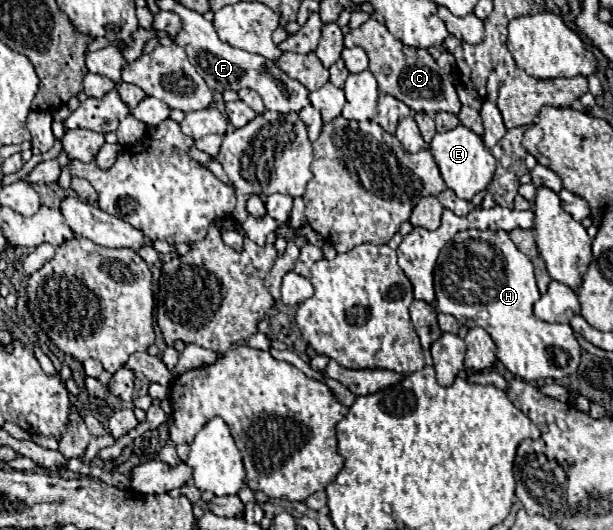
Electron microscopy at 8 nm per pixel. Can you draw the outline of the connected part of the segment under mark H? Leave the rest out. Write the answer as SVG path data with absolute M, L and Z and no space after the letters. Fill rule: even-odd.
M466 229L452 237L452 241L440 251L436 267L434 267L434 293L436 301L432 309L436 313L452 315L460 325L466 327L482 327L488 331L492 341L496 343L496 357L504 363L504 367L528 381L540 381L546 377L562 379L578 369L580 363L580 345L574 337L570 325L546 323L536 319L532 313L534 303L540 299L532 261L516 249L512 239L506 231L480 231L480 229Z

